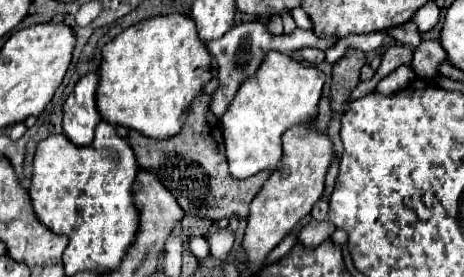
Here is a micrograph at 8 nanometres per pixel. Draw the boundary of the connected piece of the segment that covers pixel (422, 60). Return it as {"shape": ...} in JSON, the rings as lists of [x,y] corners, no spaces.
{"shape":[[[430,40],[430,42],[422,42],[416,50],[414,50],[414,72],[418,78],[424,80],[432,80],[438,74],[440,64],[448,62],[448,54],[442,48],[442,44],[438,40]]]}

